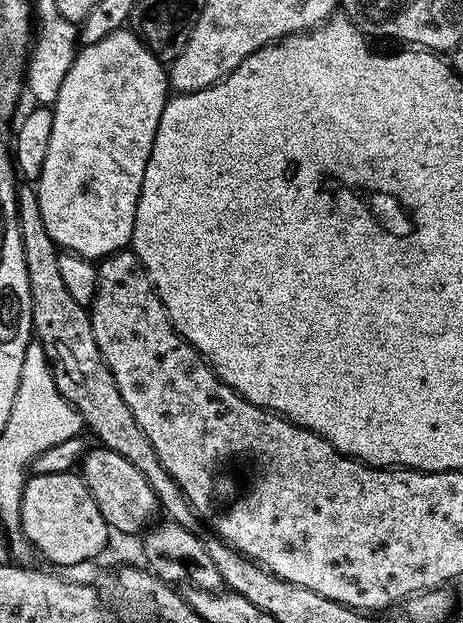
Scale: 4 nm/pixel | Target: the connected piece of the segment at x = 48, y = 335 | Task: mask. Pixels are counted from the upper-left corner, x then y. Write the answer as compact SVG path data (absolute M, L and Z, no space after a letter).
M24 183L17 188L16 214L22 235L22 259L26 259L26 279L30 279L34 337L44 349L58 391L68 400L69 406L76 410L77 417L86 429L100 440L97 442L103 448L122 455L122 459L130 459L130 463L134 463L134 467L146 475L146 483L150 483L159 508L163 512L165 509L169 513L167 516L181 527L195 530L198 518L192 511L192 504L174 483L166 467L162 467L154 447L150 447L150 439L146 439L142 427L138 427L138 419L130 415L126 399L118 395L118 383L114 383L114 375L110 375L110 367L106 367L102 351L98 351L98 343L94 343L89 310L78 304L70 291L66 291L66 283L58 268L61 250L54 239L50 239L50 231L46 231L42 207L38 207L38 195L31 184Z

